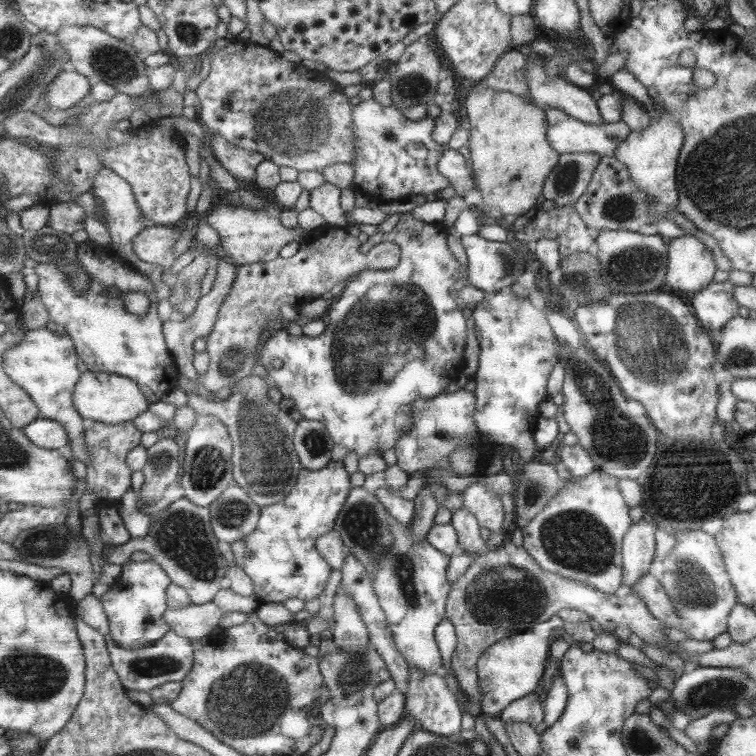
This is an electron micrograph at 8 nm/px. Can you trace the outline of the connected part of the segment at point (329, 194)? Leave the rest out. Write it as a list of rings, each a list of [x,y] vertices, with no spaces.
[[[331,182],[311,192],[312,208],[323,214],[329,224],[349,228],[346,209],[342,205],[343,190]]]

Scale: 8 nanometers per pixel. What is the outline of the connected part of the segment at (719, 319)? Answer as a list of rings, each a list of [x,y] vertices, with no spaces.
[[[712,281],[692,298],[693,312],[699,323],[715,334],[724,324],[738,315],[739,305],[734,301],[734,282]]]

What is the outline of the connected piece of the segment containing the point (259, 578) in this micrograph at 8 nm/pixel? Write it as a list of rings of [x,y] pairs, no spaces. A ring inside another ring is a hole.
[[[333,460],[318,471],[305,468],[288,498],[263,509],[258,530],[232,544],[236,562],[255,582],[258,597],[267,603],[285,603],[293,598],[307,602],[325,594],[335,568],[318,548],[318,541],[337,528],[338,518],[353,492],[350,476],[344,461]]]

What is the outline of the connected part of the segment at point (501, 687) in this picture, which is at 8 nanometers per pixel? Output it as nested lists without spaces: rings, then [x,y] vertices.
[[[558,615],[552,616],[546,622],[535,624],[532,629],[494,642],[480,655],[477,662],[478,688],[482,692],[479,705],[484,716],[499,716],[500,712],[511,702],[518,700],[518,697],[534,692],[544,675],[546,664],[551,660],[553,630],[560,630],[564,623]]]

